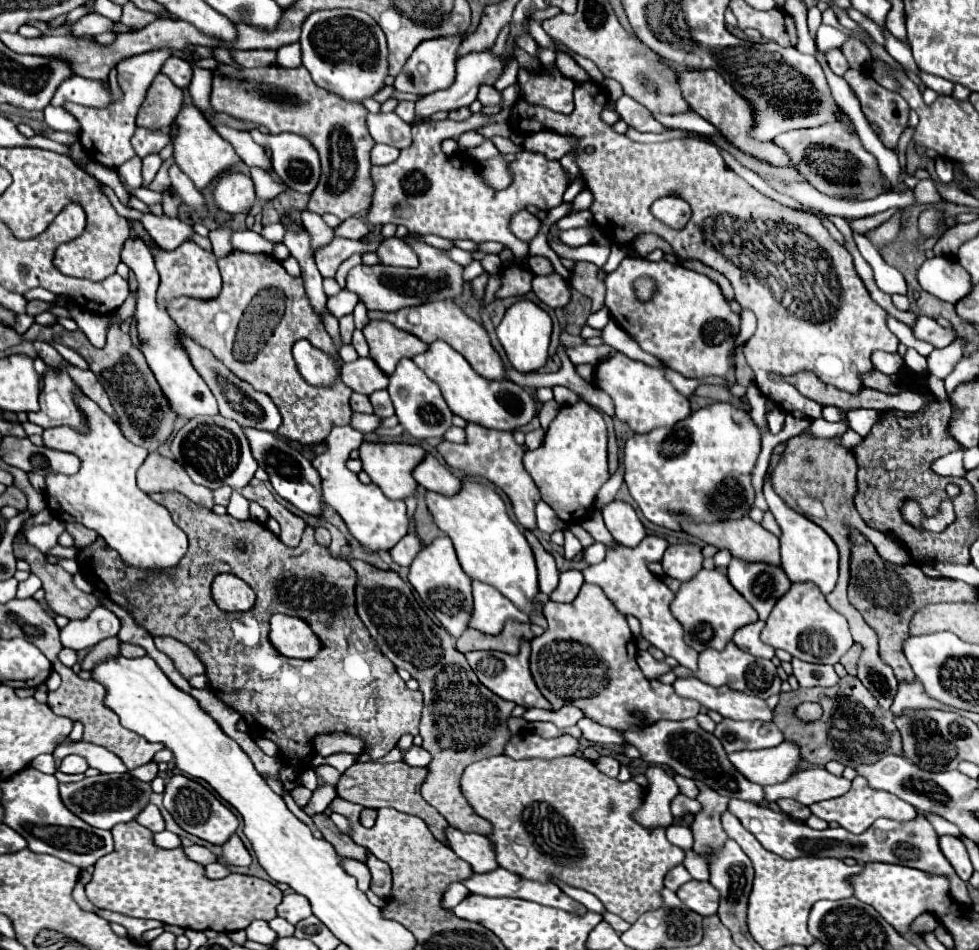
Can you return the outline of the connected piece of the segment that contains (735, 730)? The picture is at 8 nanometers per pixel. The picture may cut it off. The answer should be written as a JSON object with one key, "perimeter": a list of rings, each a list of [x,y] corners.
{"perimeter":[[[723,718],[715,732],[713,732],[727,754],[737,750],[759,750],[759,748],[773,748],[783,742],[783,732],[777,728],[775,722],[763,720],[731,720]]]}

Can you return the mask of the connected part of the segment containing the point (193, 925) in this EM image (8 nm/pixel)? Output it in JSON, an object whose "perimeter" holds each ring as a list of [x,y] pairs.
{"perimeter":[[[125,822],[117,824],[113,830],[115,850],[97,860],[91,882],[85,886],[87,898],[103,910],[113,910],[131,918],[153,918],[163,924],[175,924],[189,930],[217,930],[217,932],[235,932],[245,930],[249,922],[261,918],[271,920],[275,914],[277,904],[283,898],[283,892],[267,880],[247,874],[229,874],[219,880],[209,880],[205,876],[205,866],[187,858],[185,848],[177,846],[173,850],[165,850],[153,842],[153,832],[139,822]]]}

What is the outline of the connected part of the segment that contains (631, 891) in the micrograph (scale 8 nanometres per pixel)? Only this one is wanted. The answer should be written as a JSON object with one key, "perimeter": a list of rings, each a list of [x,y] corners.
{"perimeter":[[[505,754],[501,756],[491,756],[491,758],[485,758],[485,760],[479,760],[479,762],[473,762],[471,766],[465,768],[463,772],[463,778],[461,778],[461,790],[465,794],[465,798],[469,800],[469,804],[473,806],[473,810],[487,818],[491,824],[493,824],[493,836],[491,836],[491,842],[495,844],[495,852],[497,852],[497,862],[501,868],[521,876],[521,878],[527,878],[527,880],[539,880],[539,882],[553,882],[553,880],[561,880],[573,888],[581,888],[581,890],[587,890],[591,894],[595,894],[607,908],[607,912],[611,914],[617,914],[621,916],[625,922],[633,924],[641,914],[649,912],[649,910],[657,910],[661,908],[663,904],[663,896],[661,896],[661,890],[663,890],[663,880],[665,880],[665,872],[669,872],[671,868],[675,868],[677,864],[683,862],[685,858],[685,852],[673,844],[667,842],[665,838],[665,828],[663,826],[657,826],[657,828],[645,828],[641,826],[635,818],[633,818],[633,812],[637,808],[641,808],[643,804],[643,788],[639,784],[635,784],[633,780],[627,780],[627,782],[619,782],[617,778],[609,778],[605,776],[603,772],[597,770],[597,766],[583,758],[583,756],[563,756],[563,758],[557,758],[557,760],[549,760],[549,762],[543,762],[543,760],[513,760]]]}

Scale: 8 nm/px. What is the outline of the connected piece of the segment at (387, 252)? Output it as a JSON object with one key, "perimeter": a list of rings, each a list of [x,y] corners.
{"perimeter":[[[385,238],[385,240],[381,240],[381,244],[379,244],[379,248],[375,252],[377,252],[381,264],[385,264],[385,266],[415,268],[419,264],[415,252],[401,238]]]}

